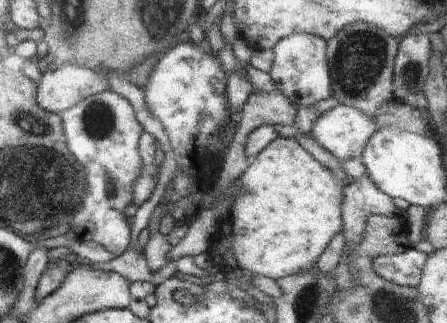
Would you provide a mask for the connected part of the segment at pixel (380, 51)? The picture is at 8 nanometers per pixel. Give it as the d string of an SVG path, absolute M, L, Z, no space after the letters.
M366 22L347 24L326 45L331 96L341 105L357 108L375 120L384 106L395 100L392 75L397 50L397 36L388 34L379 26Z

